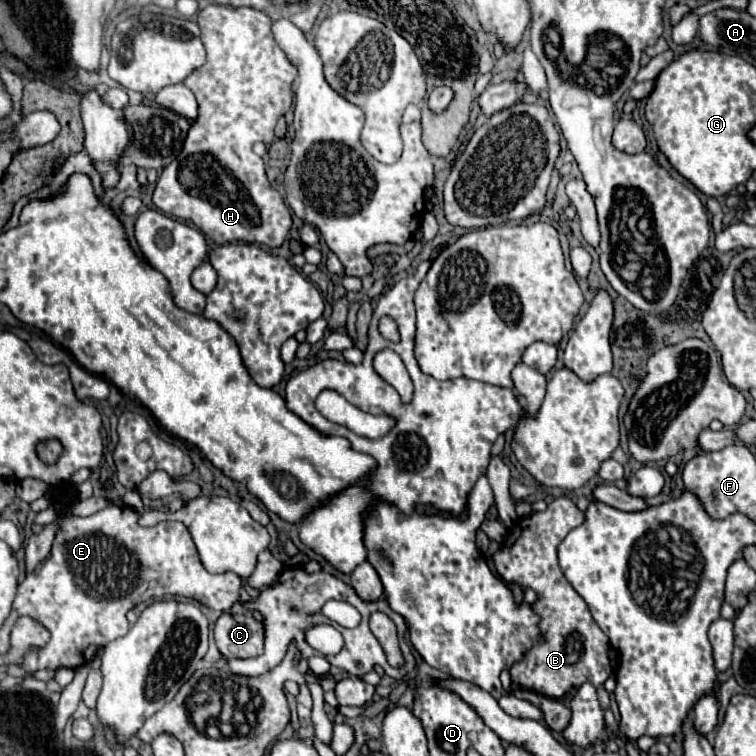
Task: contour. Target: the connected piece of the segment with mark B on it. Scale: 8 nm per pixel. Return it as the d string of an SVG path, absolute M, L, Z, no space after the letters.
M569 497L553 499L545 511L517 519L501 551L493 555L493 563L505 583L515 583L523 591L533 589L537 593L531 607L539 615L543 643L535 643L523 659L511 667L511 681L553 699L559 699L571 687L589 681L597 687L601 707L609 709L609 693L603 689L603 681L611 673L609 639L593 621L587 603L575 593L557 563L557 545L571 529L583 523L583 517L585 513Z

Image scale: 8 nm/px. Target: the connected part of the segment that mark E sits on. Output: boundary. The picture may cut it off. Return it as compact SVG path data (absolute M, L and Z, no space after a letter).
M113 505L109 509L101 509L99 513L83 519L69 517L67 513L61 517L61 527L53 541L53 549L49 553L47 563L43 561L37 571L29 573L21 581L17 589L17 597L13 601L11 615L3 625L3 631L11 631L17 617L29 615L41 621L51 631L51 641L41 653L25 655L25 661L21 667L27 673L33 673L37 669L47 669L47 667L75 669L79 665L89 663L99 647L107 645L117 637L123 637L129 631L125 613L131 607L135 607L139 601L145 601L149 597L179 595L179 597L195 599L219 611L229 611L239 601L239 593L243 587L241 579L235 573L211 575L199 561L199 553L195 549L191 533L181 521L161 521L155 527L139 527L137 519L139 515L125 505Z

